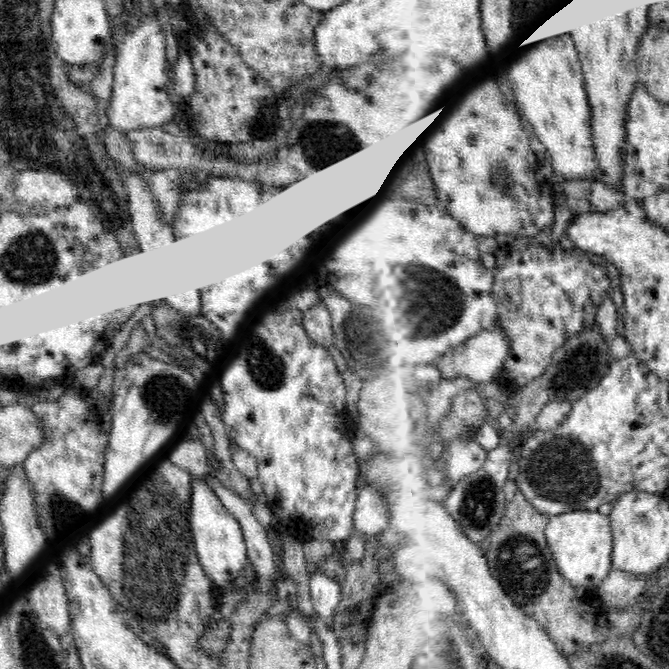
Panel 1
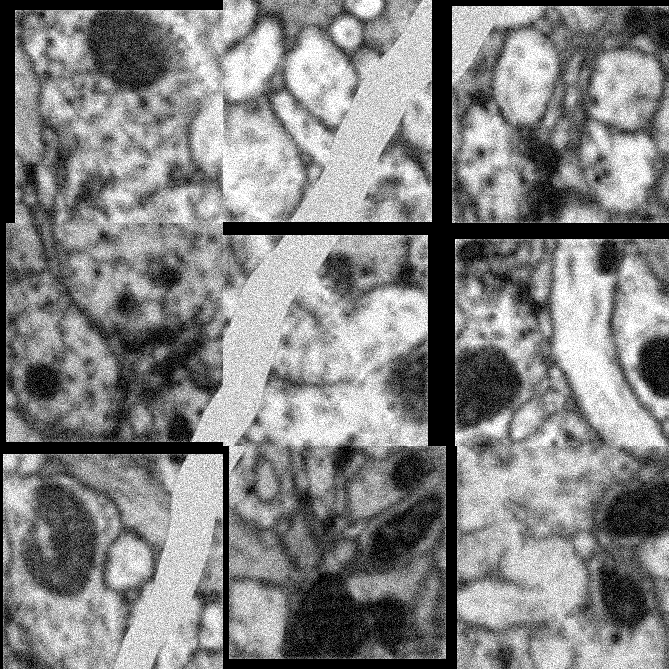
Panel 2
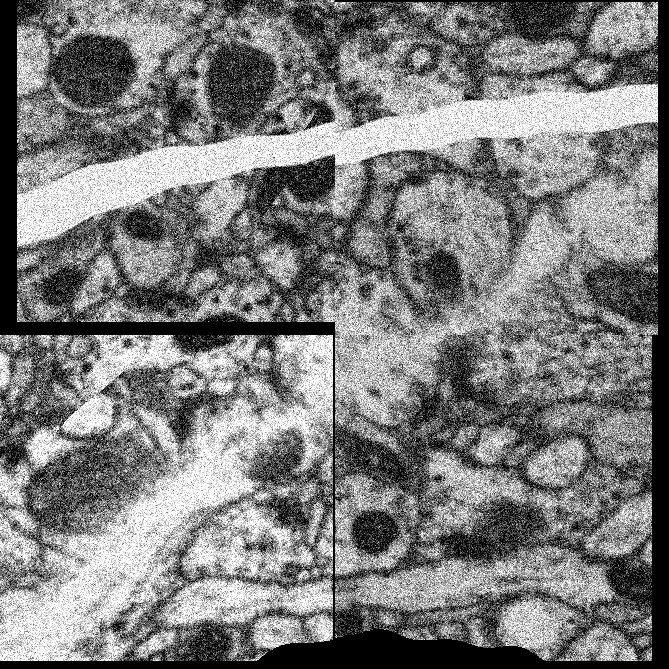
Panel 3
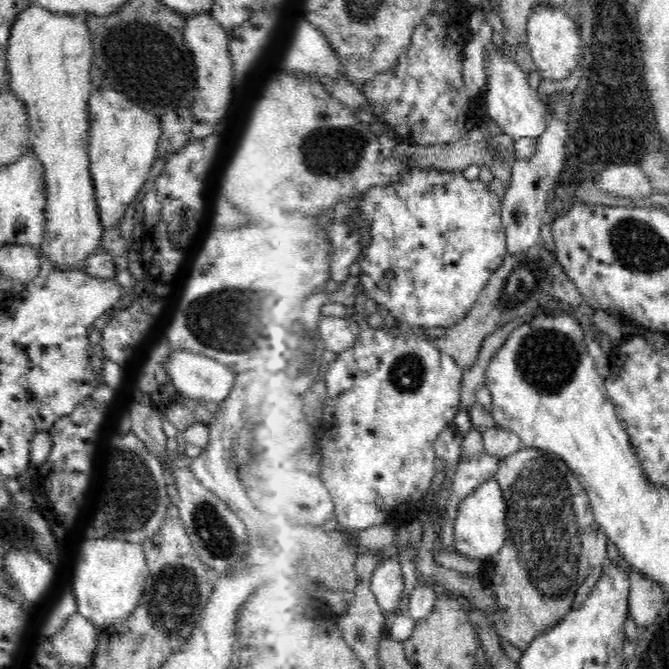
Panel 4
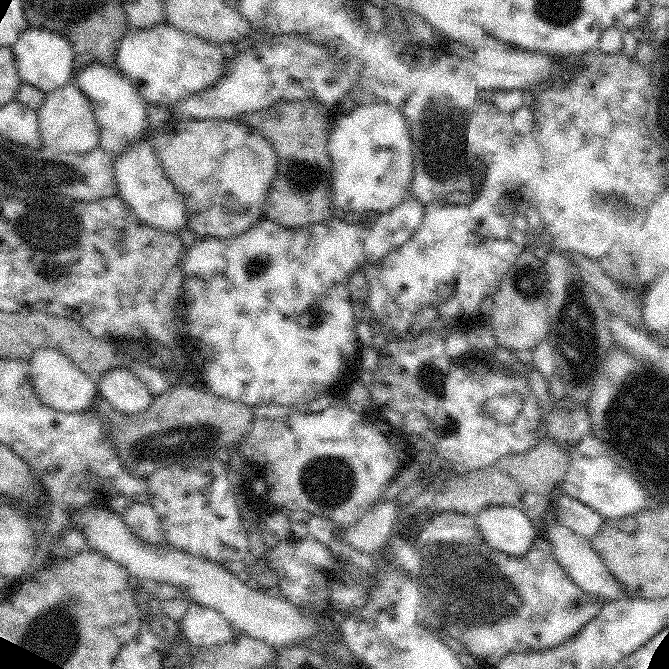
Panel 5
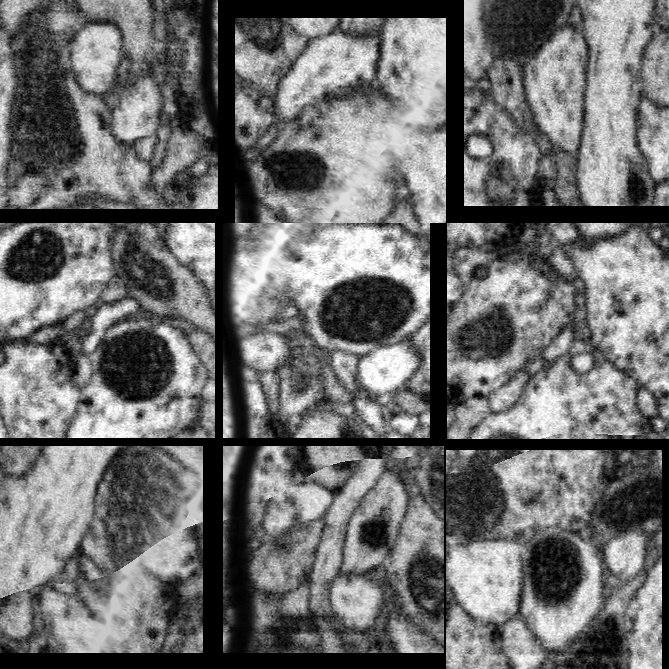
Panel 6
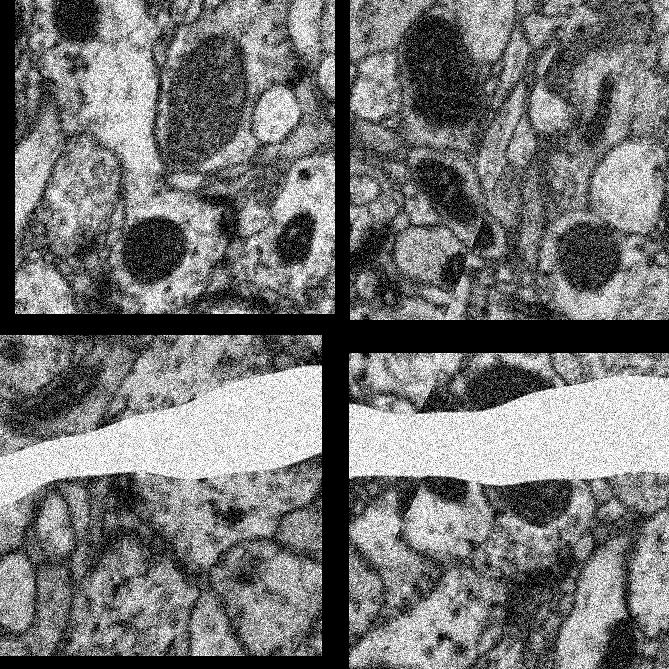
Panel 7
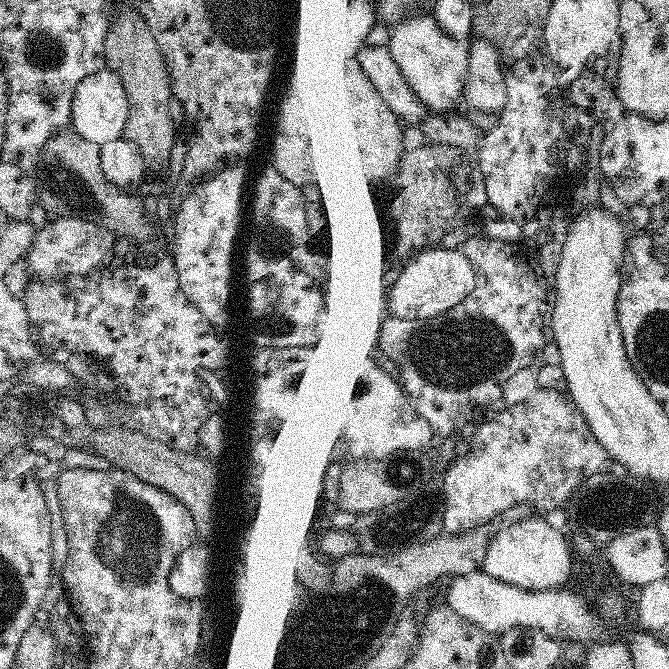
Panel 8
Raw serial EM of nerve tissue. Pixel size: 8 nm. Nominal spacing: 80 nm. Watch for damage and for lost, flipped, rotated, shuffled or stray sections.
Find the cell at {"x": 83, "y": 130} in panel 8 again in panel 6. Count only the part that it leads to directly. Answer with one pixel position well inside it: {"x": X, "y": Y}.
{"x": 96, "y": 50}

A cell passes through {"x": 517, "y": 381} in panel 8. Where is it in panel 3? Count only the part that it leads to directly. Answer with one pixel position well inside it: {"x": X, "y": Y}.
{"x": 177, "y": 63}

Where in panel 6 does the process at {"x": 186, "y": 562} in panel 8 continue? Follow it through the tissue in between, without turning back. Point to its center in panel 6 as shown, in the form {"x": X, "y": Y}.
{"x": 169, "y": 554}

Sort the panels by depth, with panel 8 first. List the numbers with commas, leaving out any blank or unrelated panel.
8, 2, 5, 7, 3, 6, 4, 1

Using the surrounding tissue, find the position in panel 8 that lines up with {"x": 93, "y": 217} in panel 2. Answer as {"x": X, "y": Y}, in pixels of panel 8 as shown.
{"x": 207, "y": 205}

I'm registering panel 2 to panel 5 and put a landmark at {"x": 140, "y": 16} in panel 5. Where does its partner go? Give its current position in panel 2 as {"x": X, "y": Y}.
{"x": 343, "y": 25}

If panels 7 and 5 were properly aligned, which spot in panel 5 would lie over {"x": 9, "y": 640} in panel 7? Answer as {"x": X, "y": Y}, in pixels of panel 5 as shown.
{"x": 19, "y": 351}

